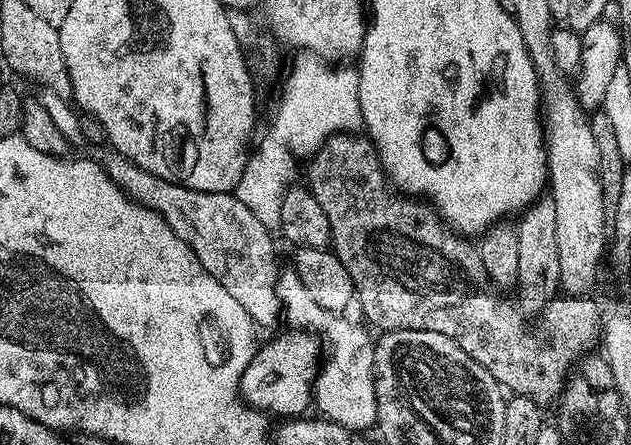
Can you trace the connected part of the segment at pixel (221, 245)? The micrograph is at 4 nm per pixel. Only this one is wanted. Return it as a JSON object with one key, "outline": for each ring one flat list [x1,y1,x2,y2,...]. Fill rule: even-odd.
{"outline":[[107,151,103,159,101,158,101,166,107,173,107,178,118,189,123,190,146,209,154,209,165,224,180,239,187,242,188,247,195,252,195,257,201,263,201,267,205,267,205,271,213,275,213,279,217,279,221,287,225,287,225,291,229,291,229,295,233,295,233,299,241,303,241,307,245,307,245,311,260,330,271,329,278,321,281,321,281,306,277,292,281,265,275,262,275,245,271,242,272,234,257,219,253,211,235,197,234,192,210,193,209,191,186,189,183,185,174,185,171,181,161,179,137,167,128,157,122,157,120,153,114,151]]}

